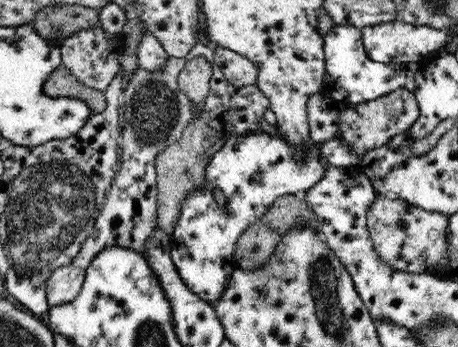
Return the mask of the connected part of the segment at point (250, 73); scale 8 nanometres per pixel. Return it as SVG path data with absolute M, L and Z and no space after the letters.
M226 49L214 50L214 59L230 84L243 87L257 82L257 68L251 60Z

